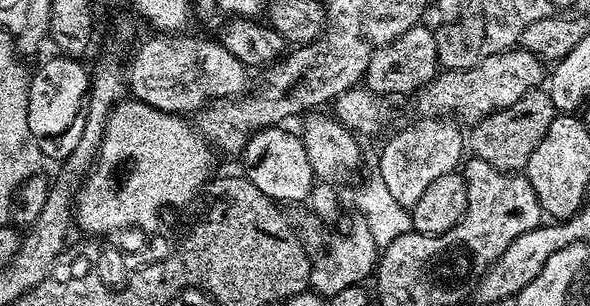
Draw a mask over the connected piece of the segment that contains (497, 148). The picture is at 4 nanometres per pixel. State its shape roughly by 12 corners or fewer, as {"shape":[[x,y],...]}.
{"shape":[[549,90],[473,124],[473,158],[521,172],[555,114]]}

